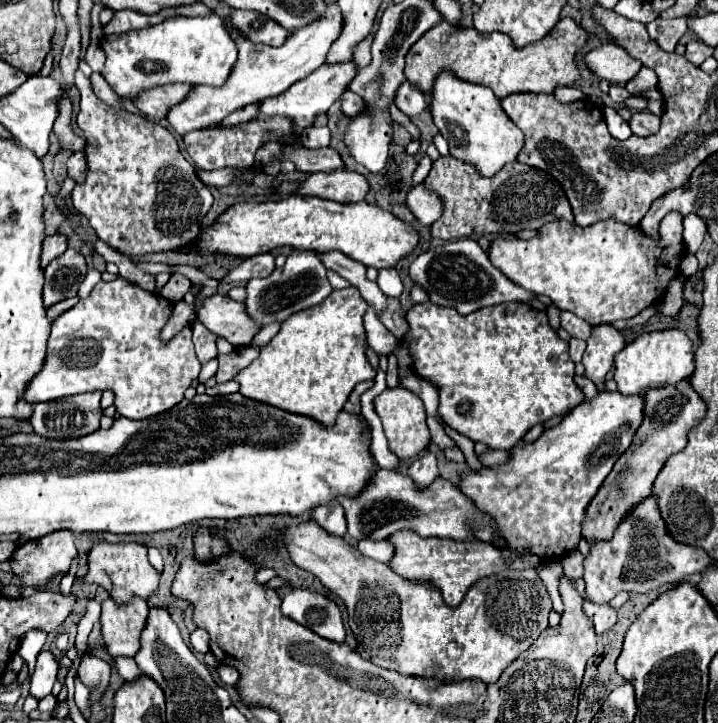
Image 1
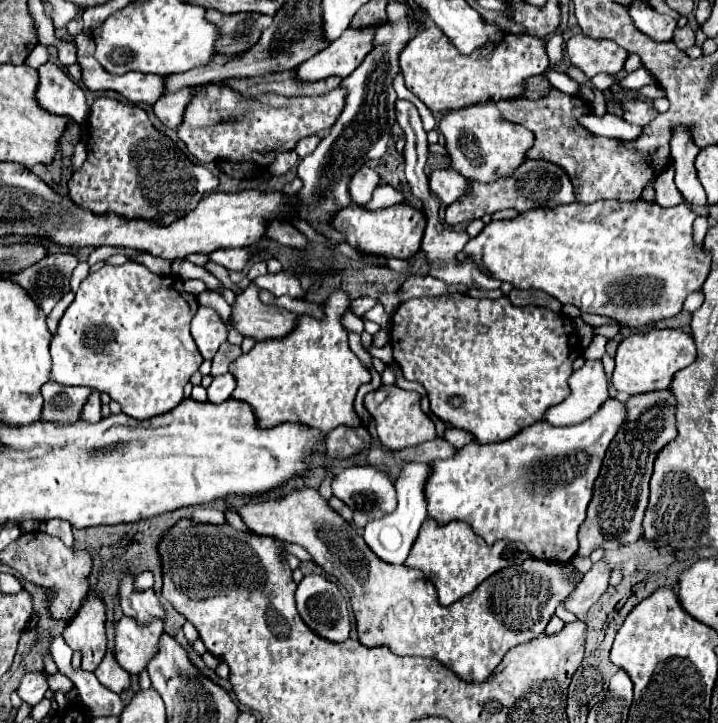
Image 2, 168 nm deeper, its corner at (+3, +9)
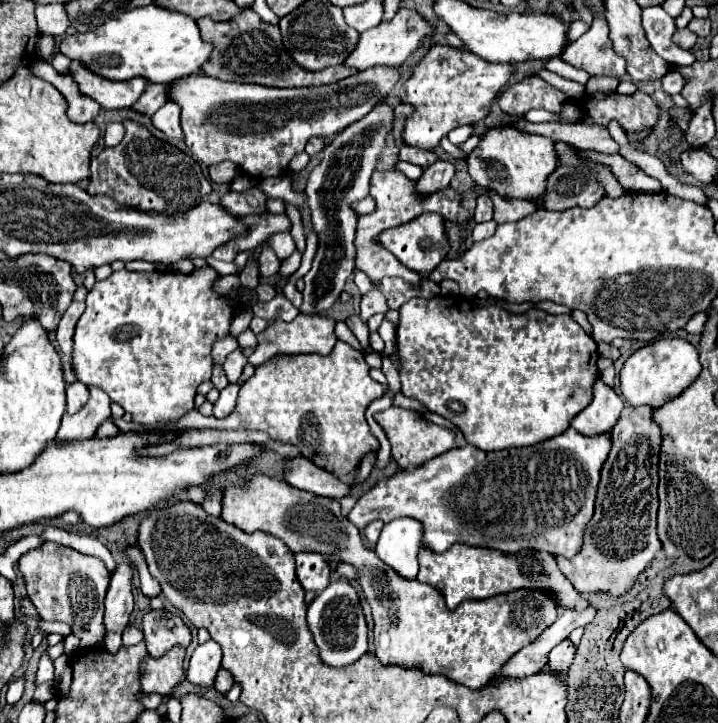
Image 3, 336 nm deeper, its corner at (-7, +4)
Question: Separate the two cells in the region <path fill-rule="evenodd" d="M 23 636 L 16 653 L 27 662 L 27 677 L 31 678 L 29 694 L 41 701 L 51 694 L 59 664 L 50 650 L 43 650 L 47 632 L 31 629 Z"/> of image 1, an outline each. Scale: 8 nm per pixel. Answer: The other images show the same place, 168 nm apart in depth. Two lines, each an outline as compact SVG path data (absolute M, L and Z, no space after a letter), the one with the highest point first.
M31 629L23 636L16 653L27 662L27 677L31 678L33 671L35 671L35 664L37 664L36 659L39 656L38 654L41 653L46 642L47 632Z
M41 650L36 659L35 671L31 675L30 691L31 697L41 701L51 694L51 689L57 680L59 664L51 651Z

